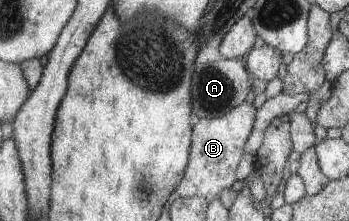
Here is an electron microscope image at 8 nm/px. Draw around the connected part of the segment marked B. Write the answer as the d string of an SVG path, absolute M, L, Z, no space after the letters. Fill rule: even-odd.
M242 102L222 117L204 118L195 122L193 129L193 147L189 154L189 165L182 178L181 185L174 190L170 200L178 197L204 197L209 202L219 198L219 193L225 188L231 188L236 180L236 166L242 160L244 142L255 124L257 109L253 104Z

